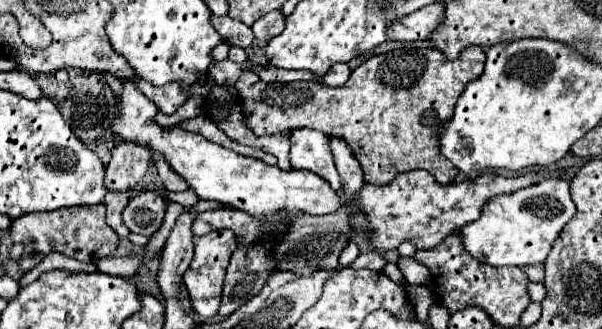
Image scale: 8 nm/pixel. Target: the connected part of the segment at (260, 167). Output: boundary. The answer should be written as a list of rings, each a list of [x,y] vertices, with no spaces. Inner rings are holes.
[[[124,81],[124,93],[116,107],[116,119],[112,123],[112,133],[122,141],[138,141],[140,145],[164,153],[170,167],[188,181],[200,199],[218,201],[222,205],[240,209],[252,217],[270,217],[278,211],[302,211],[308,215],[326,215],[340,209],[340,197],[328,181],[312,175],[312,171],[282,171],[280,167],[266,165],[254,157],[240,157],[198,133],[182,131],[174,127],[166,131],[154,123],[156,105],[146,99],[132,81]]]

